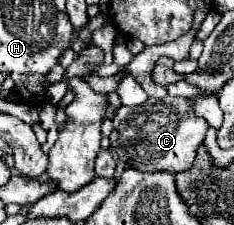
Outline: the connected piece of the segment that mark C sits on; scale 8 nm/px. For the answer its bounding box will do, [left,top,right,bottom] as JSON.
[111,98,207,172]

